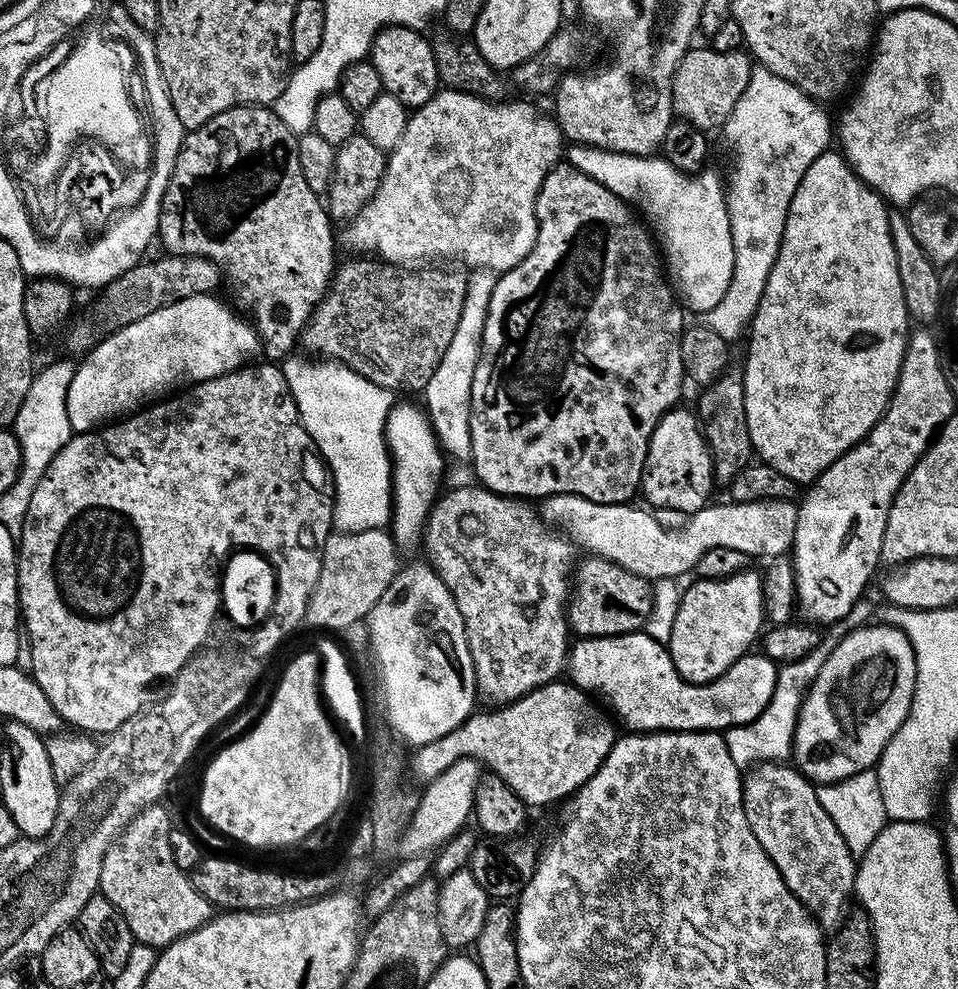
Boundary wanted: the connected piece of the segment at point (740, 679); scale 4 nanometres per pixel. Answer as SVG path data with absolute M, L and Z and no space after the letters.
M643 631L632 632L629 636L597 636L584 638L570 648L566 676L571 683L584 692L599 698L609 709L620 715L619 723L636 734L654 732L718 732L727 733L731 728L754 724L770 706L776 693L780 677L778 665L763 654L743 656L729 672L719 676L713 684L691 684L682 679L672 661L672 653L663 643Z

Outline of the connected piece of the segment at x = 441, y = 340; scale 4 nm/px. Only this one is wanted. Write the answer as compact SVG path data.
M376 258L352 259L356 260L337 271L327 296L308 321L302 348L354 369L393 394L423 393L446 358L450 342L461 335L469 273L456 266L401 266Z

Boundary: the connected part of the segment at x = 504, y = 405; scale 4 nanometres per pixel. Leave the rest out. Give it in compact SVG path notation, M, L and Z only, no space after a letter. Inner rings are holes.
M571 166L557 167L548 175L544 183L544 189L540 191L538 206L536 207L536 217L540 223L540 237L536 243L536 249L528 255L528 259L523 267L519 269L518 275L520 275L522 283L532 283L534 287L540 288L541 300L516 300L519 296L527 294L527 286L524 284L507 284L507 282L504 281L507 279L497 279L500 281L497 282L496 289L492 292L492 301L488 304L488 317L484 320L484 336L482 335L482 343L480 346L480 361L478 362L478 370L474 374L474 386L472 387L472 417L470 418L470 426L472 427L472 458L470 464L471 467L476 467L476 476L480 479L477 481L479 481L483 487L487 488L489 492L495 492L497 496L519 498L524 502L533 502L532 500L543 502L550 496L581 496L595 504L626 504L635 501L635 496L638 496L638 493L641 491L644 467L647 464L647 454L650 450L652 435L655 434L655 428L659 426L659 422L663 416L667 415L669 411L676 408L677 405L681 403L680 395L684 392L684 380L686 381L684 346L682 343L686 331L686 323L684 324L686 312L678 303L678 297L671 283L666 279L666 272L662 267L662 260L658 255L657 245L654 243L649 229L641 223L637 213L633 211L629 205L619 200L610 190L606 190L606 186L602 186L594 178L590 178L586 174L576 171L576 169Z

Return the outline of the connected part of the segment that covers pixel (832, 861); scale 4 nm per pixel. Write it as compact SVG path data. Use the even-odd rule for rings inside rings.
M769 762L753 767L744 782L744 809L746 818L766 854L778 866L786 886L806 905L817 924L825 933L835 934L844 927L850 915L848 907L854 904L858 860L852 856L850 847L842 838L834 819L823 809L813 781L795 767L787 768L784 762Z

